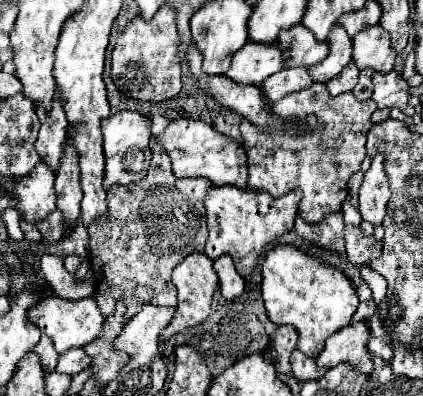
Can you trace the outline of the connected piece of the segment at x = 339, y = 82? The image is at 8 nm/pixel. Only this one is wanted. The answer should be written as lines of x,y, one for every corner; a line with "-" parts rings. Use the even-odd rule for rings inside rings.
350,63
340,75
336,75
336,77
330,79
330,81
326,81
324,85
326,85
328,93
330,93
332,97
336,97
336,95
340,95
340,93
344,93
344,91
354,89
356,79
358,79
358,67
356,67
354,63

